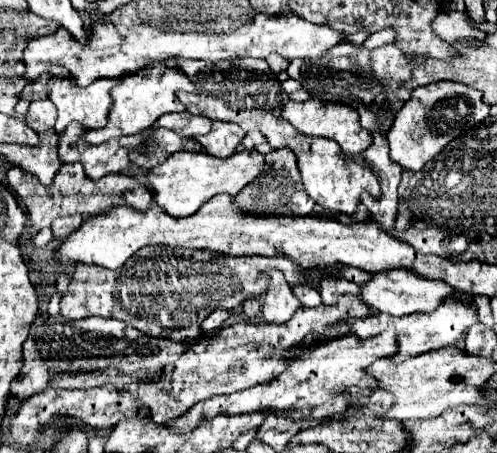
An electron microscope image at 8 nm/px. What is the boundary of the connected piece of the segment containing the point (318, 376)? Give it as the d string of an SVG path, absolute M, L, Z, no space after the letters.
M389 328L387 332L359 340L357 336L341 336L337 340L329 340L329 344L317 344L317 348L311 348L305 352L297 364L291 364L281 376L273 378L269 384L253 386L249 390L233 392L227 396L213 396L209 400L203 400L189 408L185 416L177 418L175 422L169 422L167 426L173 428L175 432L187 432L199 426L203 418L213 418L217 414L245 414L245 412L269 412L273 416L293 416L299 418L299 404L305 408L317 408L321 402L335 398L335 396L345 396L349 386L359 386L359 388L369 388L377 390L379 384L373 376L367 374L367 366L373 364L379 358L389 358L399 352L397 342L395 342L395 330Z

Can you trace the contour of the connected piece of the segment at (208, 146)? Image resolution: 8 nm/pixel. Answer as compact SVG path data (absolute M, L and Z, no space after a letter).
M213 122L211 132L199 136L197 142L211 156L229 158L235 152L237 144L243 140L243 136L245 136L245 132L237 124L231 124L231 122Z

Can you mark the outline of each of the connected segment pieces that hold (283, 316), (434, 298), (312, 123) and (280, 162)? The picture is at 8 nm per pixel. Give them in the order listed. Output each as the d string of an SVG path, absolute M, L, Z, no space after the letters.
M267 268L263 274L269 278L267 292L263 298L263 318L273 324L283 324L295 314L301 302L295 298L283 272L275 268Z
M383 270L373 274L367 282L359 286L359 294L365 300L367 306L375 308L377 312L387 312L393 316L405 316L413 312L425 312L437 308L445 296L455 294L457 290L447 288L447 284L441 284L441 280L425 280L413 272L407 270Z
M309 98L305 102L295 102L289 100L287 106L283 108L283 118L289 120L301 134L305 136L319 136L319 138L331 138L335 142L339 142L341 150L347 156L353 154L361 154L363 150L367 150L373 142L373 136L369 134L369 130L365 130L359 124L359 114L353 106L349 104L341 104L341 102L329 102L329 100L319 100L319 98Z
M283 148L283 150L275 150L273 154L269 154L267 160L275 160L275 162L271 162L269 172L263 172L255 180L255 184L251 184L243 192L239 192L235 196L237 204L241 204L241 208L249 208L249 212L301 212L301 214L311 214L315 202L309 198L309 194L301 186L297 156L289 148Z

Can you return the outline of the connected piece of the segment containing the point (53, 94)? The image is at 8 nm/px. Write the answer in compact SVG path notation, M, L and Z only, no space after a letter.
M55 76L49 84L47 84L47 90L49 90L49 98L51 102L57 106L57 124L55 124L55 130L57 134L65 132L65 128L71 124L71 122L81 122L85 124L87 128L103 128L107 124L107 116L109 116L109 110L111 110L111 104L113 104L113 98L109 94L109 90L115 86L115 80L97 80L93 82L89 88L81 88L75 84L73 78L67 78L67 76Z

